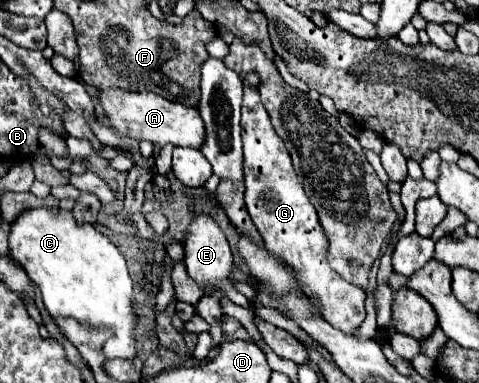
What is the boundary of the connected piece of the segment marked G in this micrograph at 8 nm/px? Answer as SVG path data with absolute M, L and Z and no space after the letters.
M254 86L244 88L242 100L242 142L244 142L244 184L246 184L246 208L248 214L264 238L266 248L280 256L282 264L286 264L294 276L298 276L298 284L308 296L314 296L318 304L322 304L322 316L328 324L338 328L344 334L354 334L366 318L364 300L366 292L338 276L328 260L326 248L328 240L324 236L322 226L318 226L318 216L308 196L304 194L302 184L296 178L290 154L286 146L274 132L268 112L264 110L258 90Z

